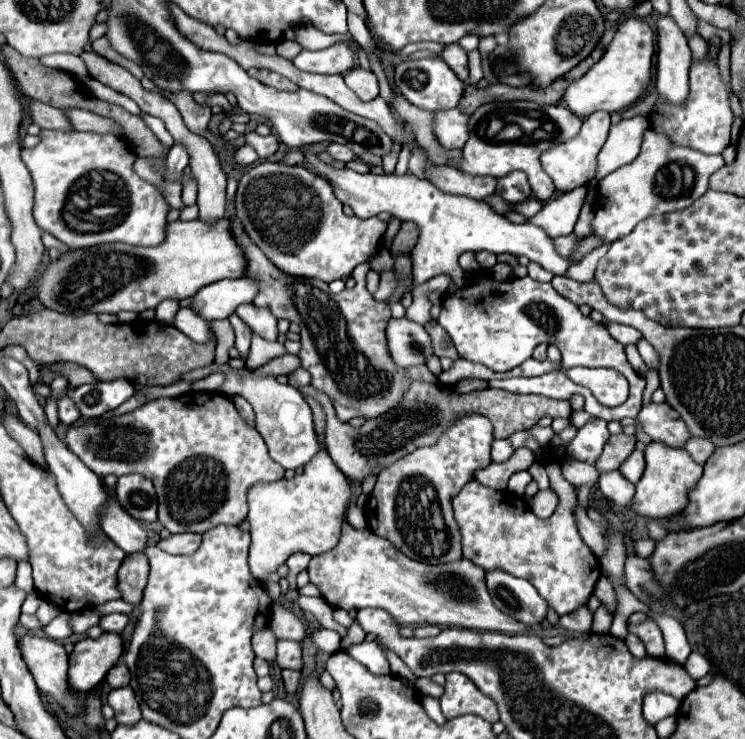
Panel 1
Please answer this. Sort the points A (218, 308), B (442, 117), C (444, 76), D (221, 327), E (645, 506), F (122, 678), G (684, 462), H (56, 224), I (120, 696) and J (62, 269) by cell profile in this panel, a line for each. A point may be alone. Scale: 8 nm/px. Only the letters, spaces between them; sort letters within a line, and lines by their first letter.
A
B
C
D
E G
F
H
I
J

